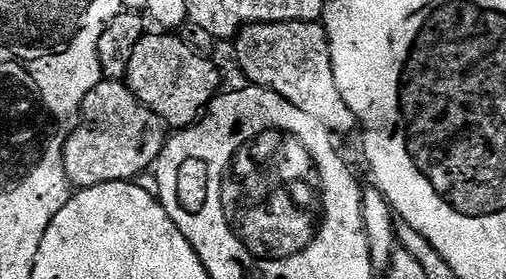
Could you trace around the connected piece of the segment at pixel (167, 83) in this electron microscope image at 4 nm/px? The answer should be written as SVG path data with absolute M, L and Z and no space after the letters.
M147 33L139 45L135 45L135 53L131 53L131 65L125 74L127 86L144 107L160 117L166 128L192 127L222 90L221 75L212 63L212 58L195 53L183 45L176 34L157 34L161 35Z

